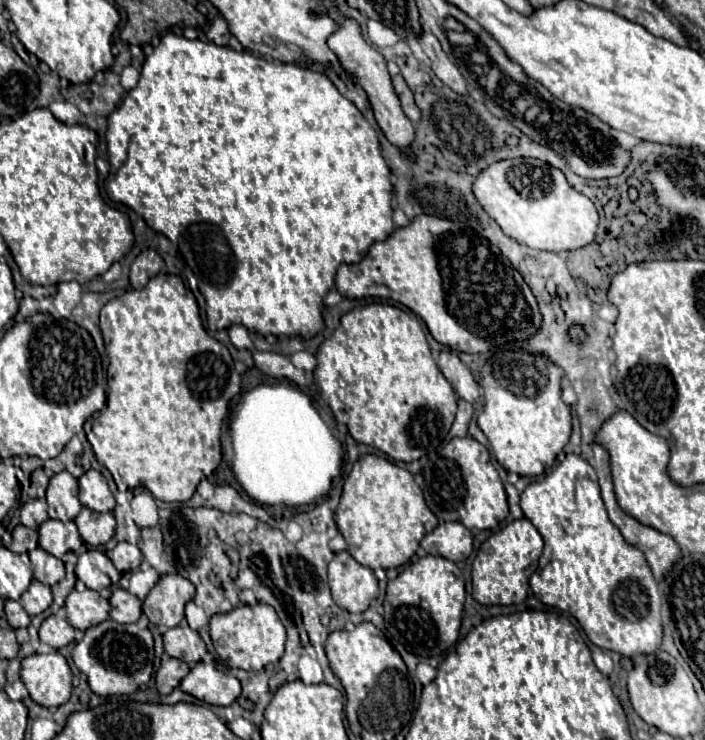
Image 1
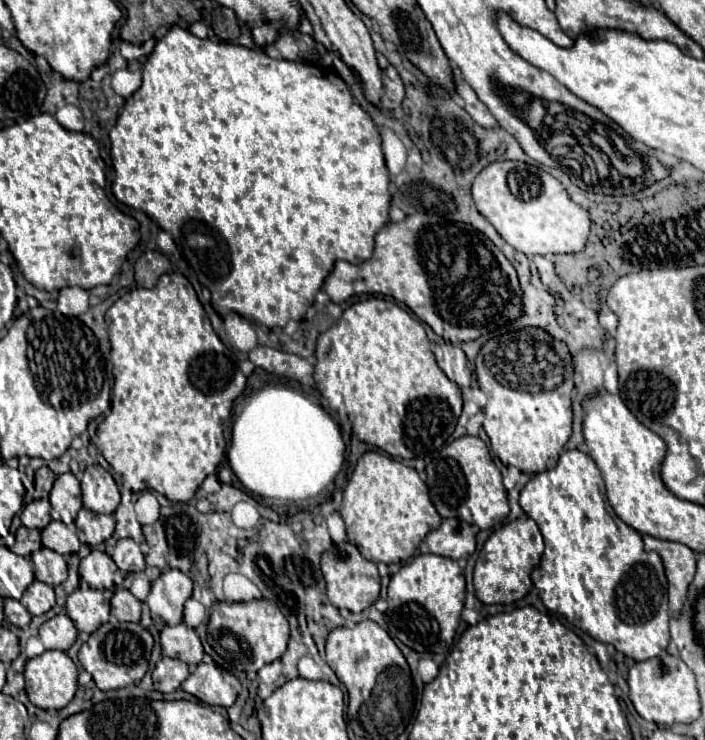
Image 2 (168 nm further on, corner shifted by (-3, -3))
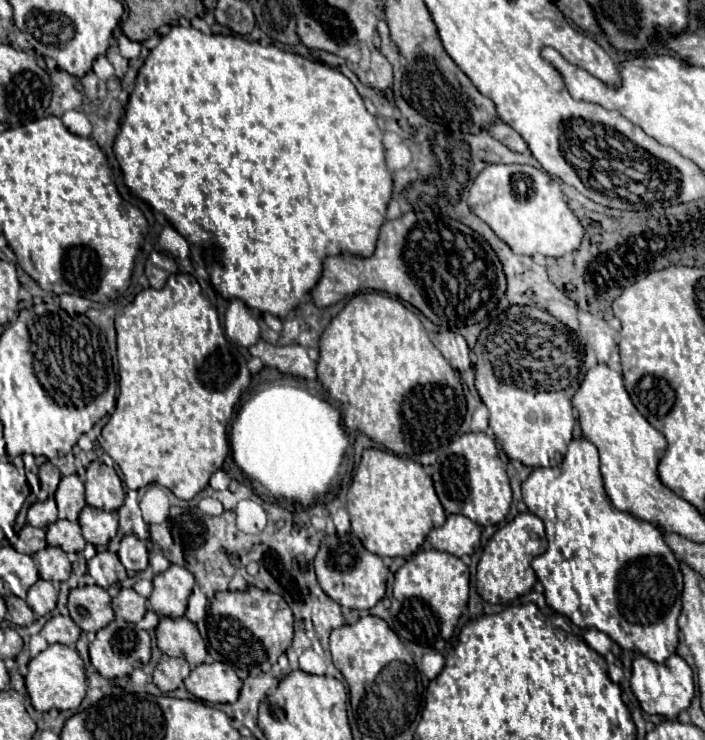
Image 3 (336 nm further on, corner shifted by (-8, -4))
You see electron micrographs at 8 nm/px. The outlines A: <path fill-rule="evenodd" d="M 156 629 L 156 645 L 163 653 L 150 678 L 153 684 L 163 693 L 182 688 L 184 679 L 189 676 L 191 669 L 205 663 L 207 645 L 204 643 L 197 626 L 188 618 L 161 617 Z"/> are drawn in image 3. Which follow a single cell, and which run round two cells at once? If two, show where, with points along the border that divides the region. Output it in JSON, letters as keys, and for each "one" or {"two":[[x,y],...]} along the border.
{"A":{"two":[[163,655],[183,657],[191,668]]}}

